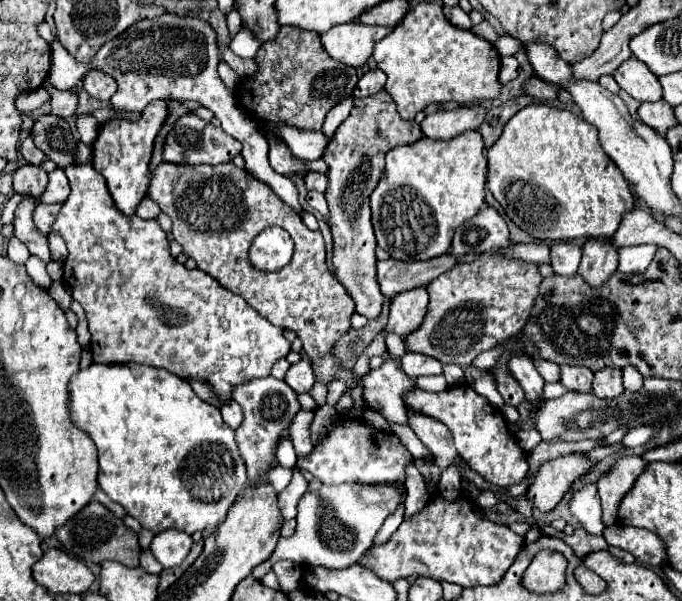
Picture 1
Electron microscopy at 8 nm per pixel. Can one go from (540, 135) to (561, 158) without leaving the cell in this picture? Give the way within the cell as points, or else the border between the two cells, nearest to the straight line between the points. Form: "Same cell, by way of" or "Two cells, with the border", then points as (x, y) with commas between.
Same cell, by way of (555, 145)

